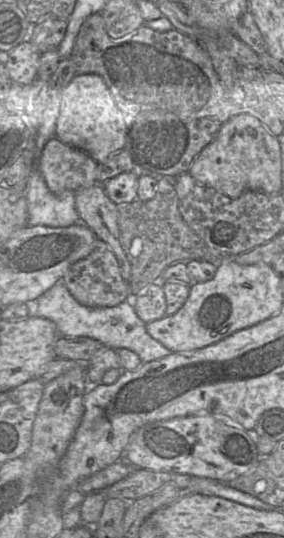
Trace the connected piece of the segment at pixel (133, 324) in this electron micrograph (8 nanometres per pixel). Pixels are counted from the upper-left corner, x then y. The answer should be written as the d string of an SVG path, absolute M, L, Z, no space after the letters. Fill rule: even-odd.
M61 279L41 295L31 307L31 314L53 321L60 336L89 337L115 350L129 349L140 357L142 363L161 359L172 353L147 333L146 323L137 316L133 307L133 298L130 297L114 307L87 307L71 295L64 280Z

